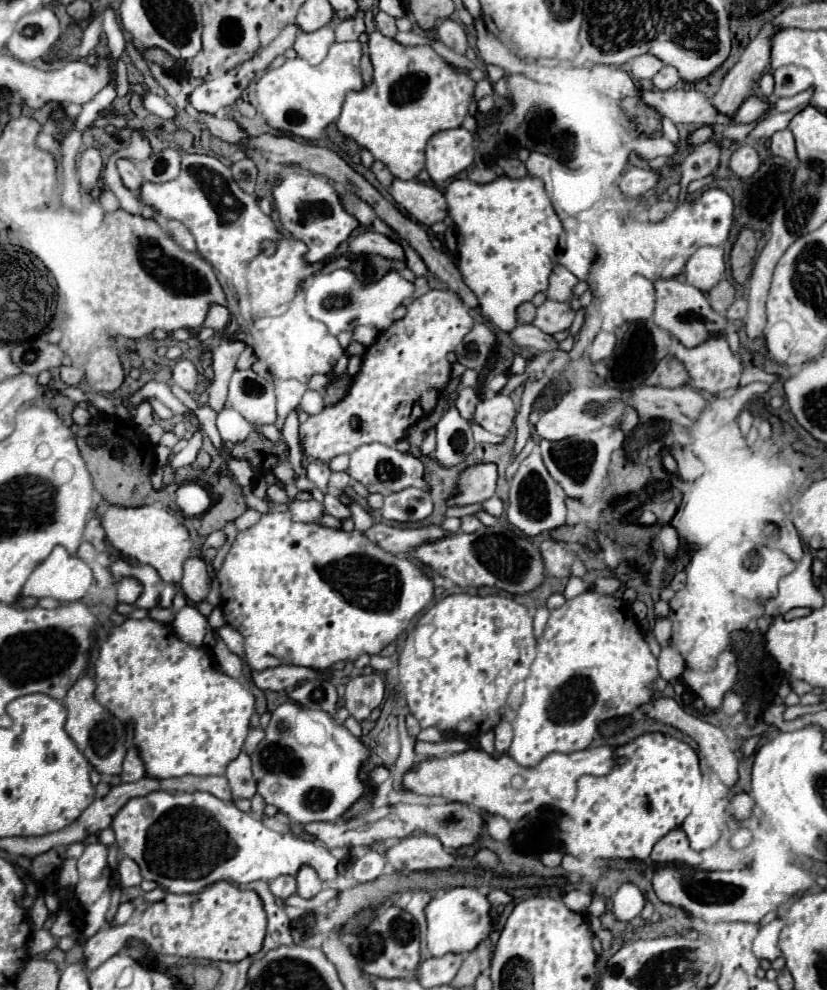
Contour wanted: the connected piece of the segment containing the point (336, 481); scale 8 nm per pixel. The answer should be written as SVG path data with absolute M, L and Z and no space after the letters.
M333 472L331 480L329 480L329 486L337 488L337 490L343 490L345 486L349 486L349 482L351 482L351 476L347 472Z

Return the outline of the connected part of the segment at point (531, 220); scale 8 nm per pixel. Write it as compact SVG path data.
M497 176L493 182L475 184L467 178L451 180L445 192L455 192L455 226L463 238L459 246L459 270L463 282L473 290L479 300L479 314L491 322L501 332L511 332L517 322L517 308L533 300L537 292L545 292L549 286L549 276L557 264L559 236L563 234L563 224L545 194L545 186L539 178L511 178Z

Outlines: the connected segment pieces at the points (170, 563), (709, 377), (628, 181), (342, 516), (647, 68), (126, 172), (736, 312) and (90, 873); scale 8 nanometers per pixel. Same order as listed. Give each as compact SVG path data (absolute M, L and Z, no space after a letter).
M107 504L105 512L99 516L99 520L101 520L101 526L105 530L109 544L117 552L137 560L139 564L147 564L147 566L155 568L165 582L177 584L181 580L183 560L191 556L191 540L189 540L187 528L183 524L179 524L173 514L169 514L167 510L163 510L155 504L139 506L139 508Z
M727 334L723 338L707 338L703 346L687 350L683 344L677 344L675 358L687 366L691 374L691 386L709 394L719 394L727 388L739 386L741 360L729 348Z
M631 168L627 170L621 178L619 178L619 188L621 194L625 198L635 198L635 196L643 196L645 192L649 192L651 188L655 188L657 184L657 176L651 170L643 170L643 168Z
M331 494L325 496L323 506L325 506L325 512L327 512L327 514L331 514L331 516L335 516L335 518L339 518L339 520L347 520L347 518L351 518L351 510L349 510L349 506L345 506L339 498L335 498L335 496L331 496Z
M643 54L643 56L633 58L633 60L629 62L629 66L631 66L631 74L633 74L637 80L641 80L641 78L653 78L665 64L663 64L659 58L651 56L651 54Z
M119 158L117 160L117 170L123 178L123 184L129 188L129 190L139 190L141 182L143 182L143 176L139 174L139 170L135 168L135 164L127 158Z
M737 298L731 308L725 312L725 318L727 320L743 320L747 314L747 302L743 298Z
M101 842L87 844L83 856L77 860L81 880L99 878L105 866L107 866L107 846Z

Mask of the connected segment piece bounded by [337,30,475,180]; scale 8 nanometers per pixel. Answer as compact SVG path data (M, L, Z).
M379 30L369 32L367 52L373 64L373 80L369 86L363 86L363 90L347 94L341 116L337 120L337 128L343 136L355 140L359 146L367 148L377 160L385 162L395 178L413 180L425 168L427 140L439 130L461 126L467 114L471 92L475 90L475 82L467 74L457 74L453 66L449 66L443 58L435 54L433 48L403 46L393 38L383 36Z

